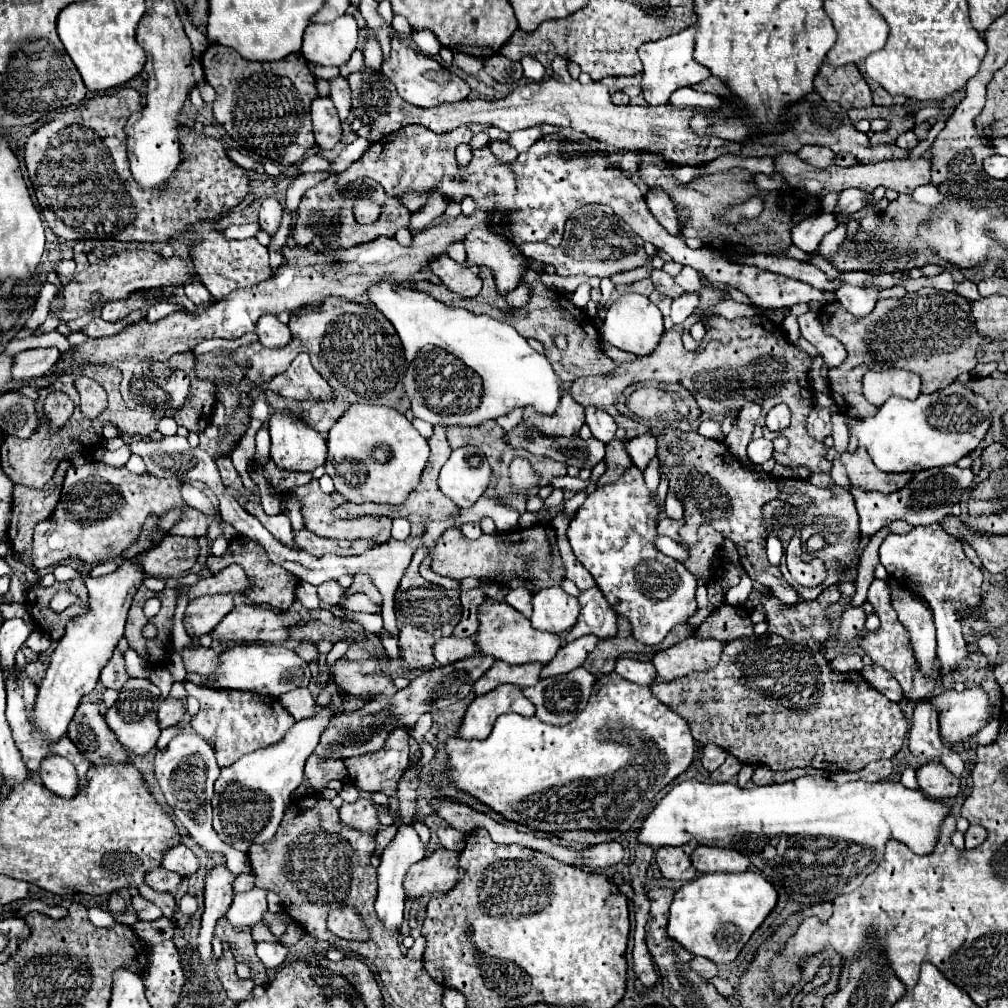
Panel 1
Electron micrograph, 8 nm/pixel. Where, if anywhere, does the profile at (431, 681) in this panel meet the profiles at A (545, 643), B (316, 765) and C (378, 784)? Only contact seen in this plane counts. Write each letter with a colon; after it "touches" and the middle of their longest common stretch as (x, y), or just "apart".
A: touches (486, 654)
B: touches (326, 758)
C: touches (381, 747)

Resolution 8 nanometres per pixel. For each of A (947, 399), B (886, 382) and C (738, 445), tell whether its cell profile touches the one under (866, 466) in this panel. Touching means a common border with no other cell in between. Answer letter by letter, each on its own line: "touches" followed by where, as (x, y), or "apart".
A: touches (880, 468)
B: apart
C: apart

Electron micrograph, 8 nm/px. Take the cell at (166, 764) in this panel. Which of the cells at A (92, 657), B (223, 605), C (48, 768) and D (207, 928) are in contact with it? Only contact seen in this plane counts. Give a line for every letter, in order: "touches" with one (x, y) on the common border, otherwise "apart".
A: apart
B: apart
C: apart
D: touches (230, 871)

